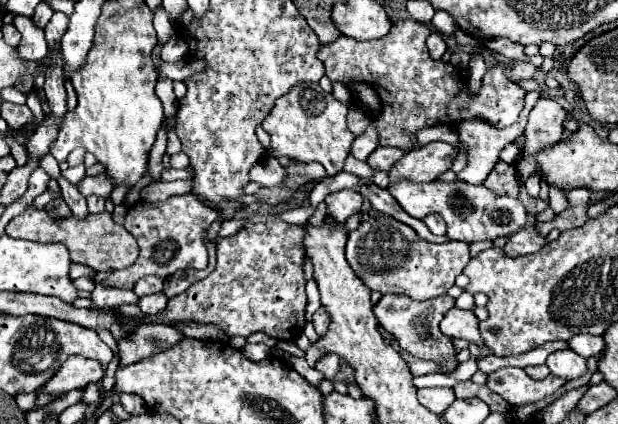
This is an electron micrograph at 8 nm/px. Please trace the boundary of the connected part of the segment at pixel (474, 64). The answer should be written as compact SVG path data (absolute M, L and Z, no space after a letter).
M477 52L477 54L471 54L471 60L469 60L467 66L469 66L469 72L471 72L469 88L471 88L471 92L477 92L479 86L481 86L481 78L483 78L483 74L485 74L485 70L487 70L483 56L481 56L479 52Z

